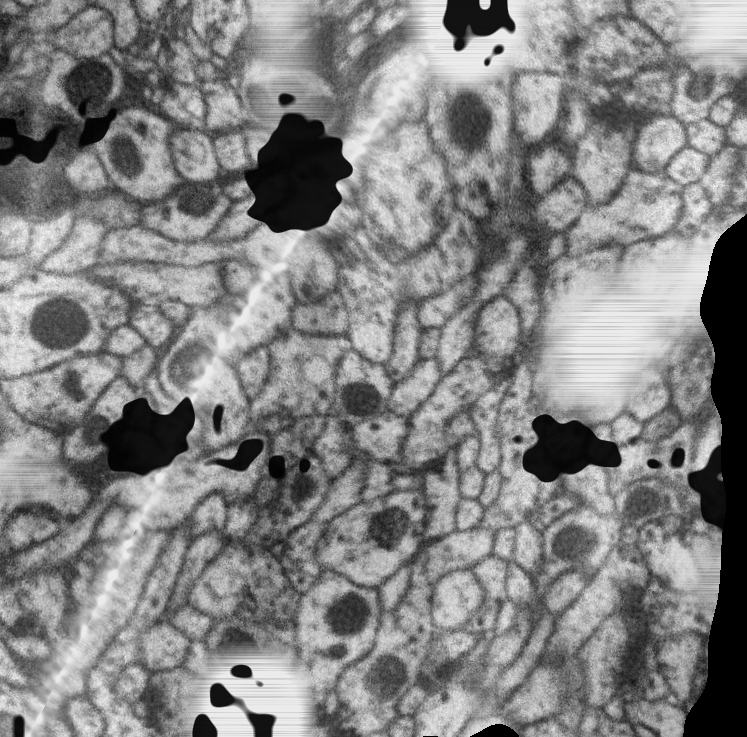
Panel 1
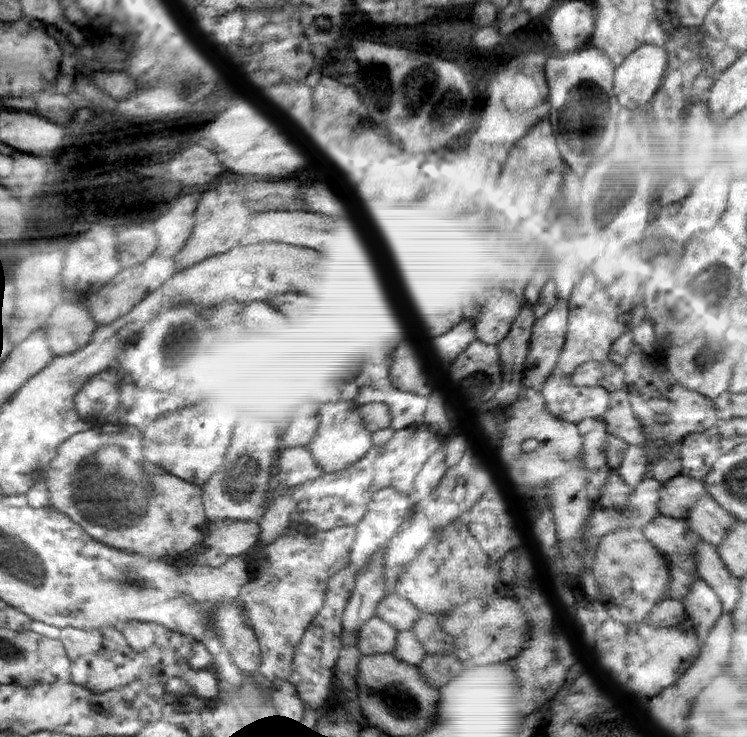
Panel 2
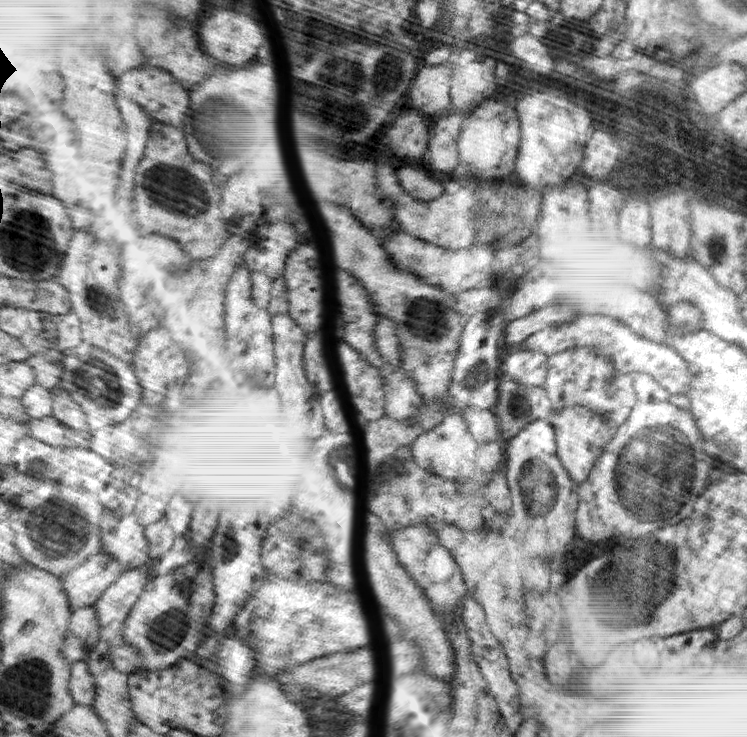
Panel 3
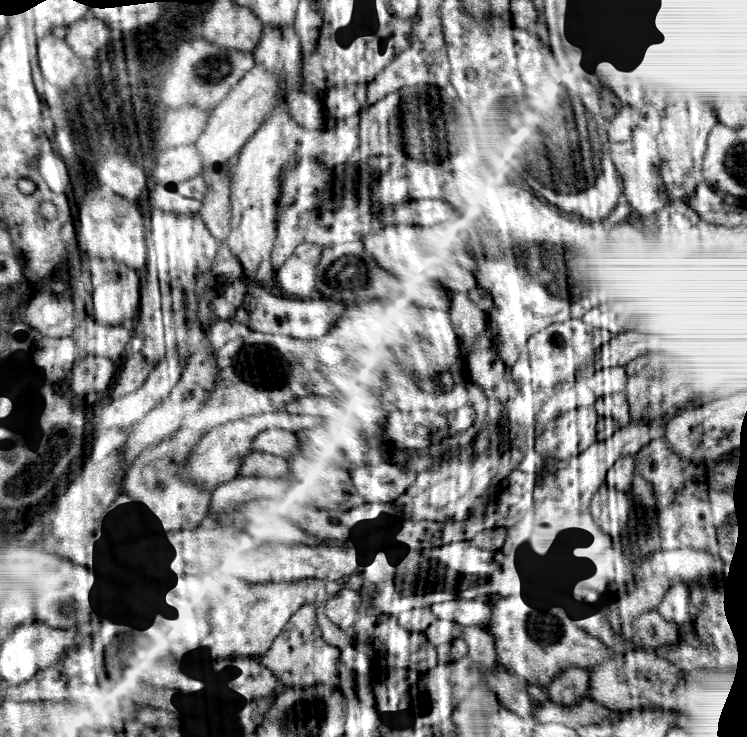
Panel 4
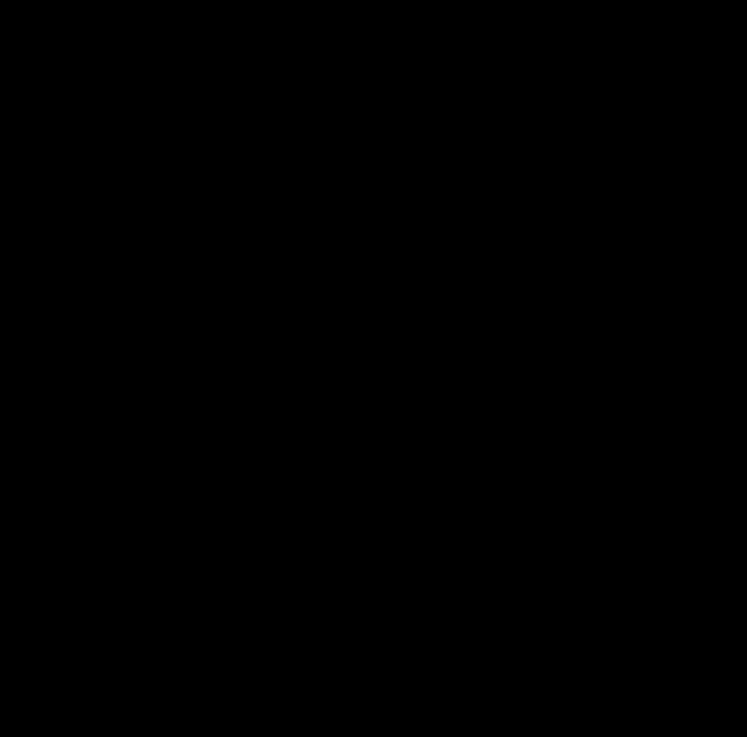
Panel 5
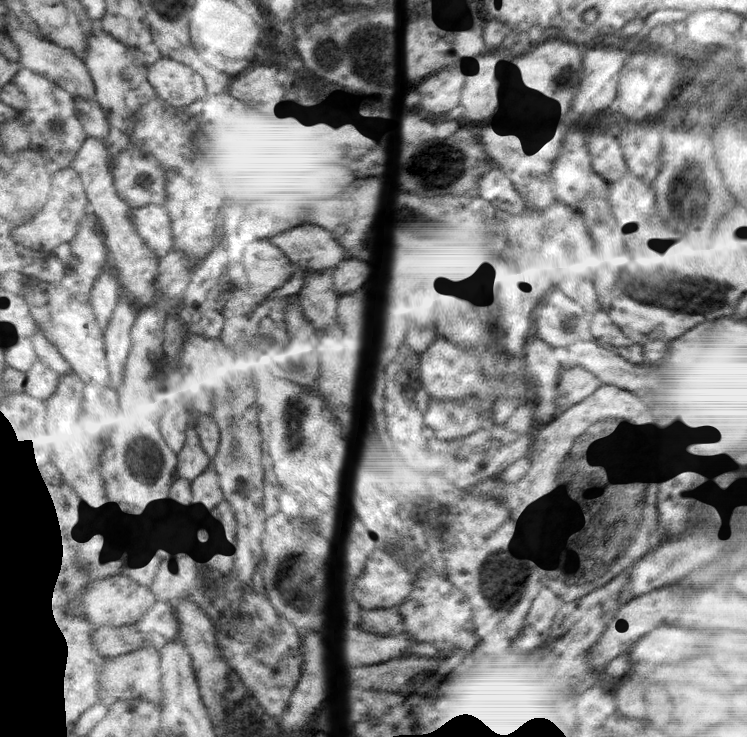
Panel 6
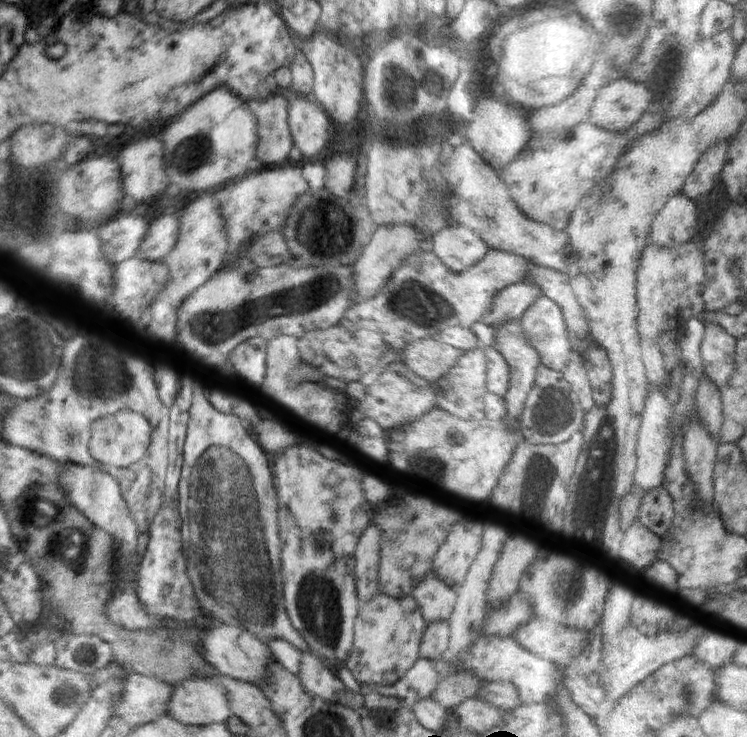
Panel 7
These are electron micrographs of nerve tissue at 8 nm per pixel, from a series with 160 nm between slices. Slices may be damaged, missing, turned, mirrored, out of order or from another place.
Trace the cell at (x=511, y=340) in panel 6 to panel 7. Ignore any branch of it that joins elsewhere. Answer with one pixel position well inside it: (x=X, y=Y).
(x=247, y=358)

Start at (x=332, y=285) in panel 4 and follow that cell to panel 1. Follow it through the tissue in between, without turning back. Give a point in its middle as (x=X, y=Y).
(x=136, y=367)

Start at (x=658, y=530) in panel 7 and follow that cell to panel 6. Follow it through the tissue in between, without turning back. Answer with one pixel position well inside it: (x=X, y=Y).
(x=174, y=427)

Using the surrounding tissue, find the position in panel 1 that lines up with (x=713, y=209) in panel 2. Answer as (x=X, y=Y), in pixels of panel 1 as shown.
(x=618, y=256)

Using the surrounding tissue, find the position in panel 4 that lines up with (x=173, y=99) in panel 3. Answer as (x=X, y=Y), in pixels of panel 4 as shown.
(x=33, y=643)

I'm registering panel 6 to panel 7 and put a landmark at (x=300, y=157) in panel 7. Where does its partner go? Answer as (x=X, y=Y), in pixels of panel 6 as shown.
(x=455, y=110)

